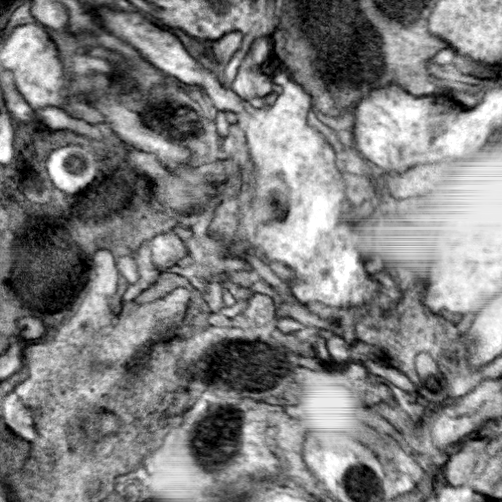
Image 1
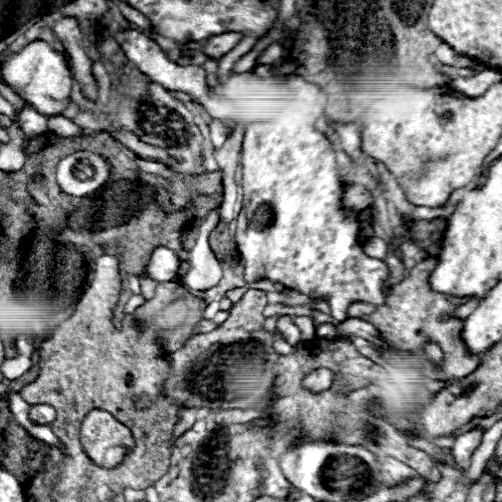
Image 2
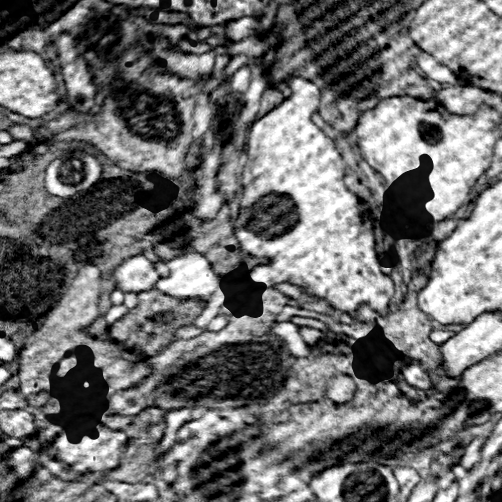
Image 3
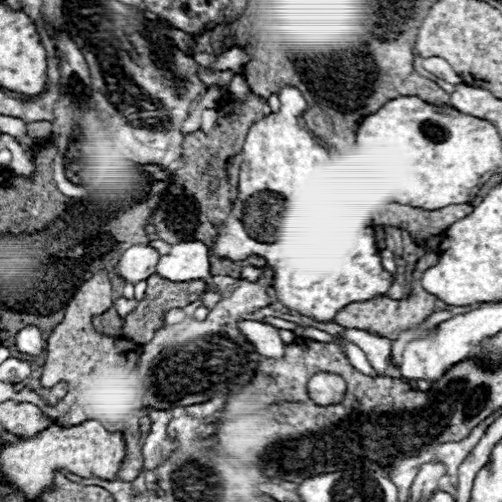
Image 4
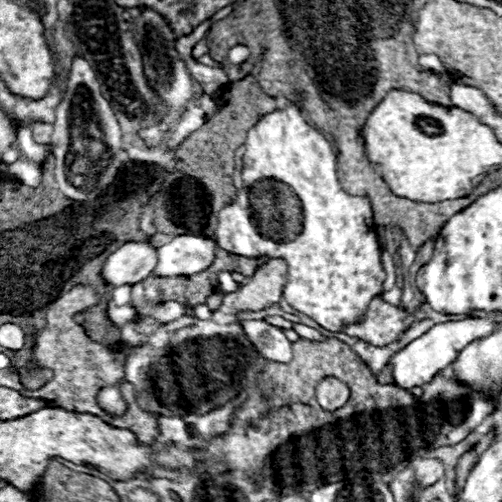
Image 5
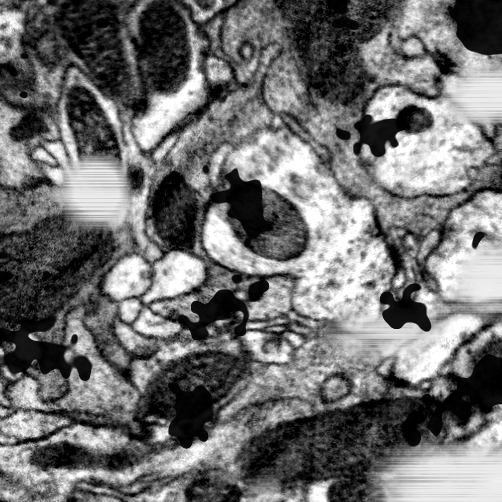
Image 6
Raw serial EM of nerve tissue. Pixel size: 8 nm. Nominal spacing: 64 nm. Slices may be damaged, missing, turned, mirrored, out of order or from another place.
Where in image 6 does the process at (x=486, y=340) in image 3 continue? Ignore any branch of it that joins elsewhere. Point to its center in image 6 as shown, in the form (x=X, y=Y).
(x=426, y=357)

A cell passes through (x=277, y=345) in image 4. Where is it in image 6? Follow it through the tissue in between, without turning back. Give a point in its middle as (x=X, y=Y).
(x=270, y=348)

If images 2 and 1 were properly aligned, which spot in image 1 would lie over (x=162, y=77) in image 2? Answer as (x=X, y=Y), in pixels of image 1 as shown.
(x=179, y=72)

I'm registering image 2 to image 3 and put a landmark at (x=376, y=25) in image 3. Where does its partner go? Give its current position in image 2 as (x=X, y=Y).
(x=394, y=21)

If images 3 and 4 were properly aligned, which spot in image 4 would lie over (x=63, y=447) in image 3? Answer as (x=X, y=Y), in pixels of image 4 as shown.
(x=72, y=445)

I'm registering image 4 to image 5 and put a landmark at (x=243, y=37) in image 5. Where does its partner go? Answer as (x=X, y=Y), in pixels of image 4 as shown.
(x=243, y=40)

